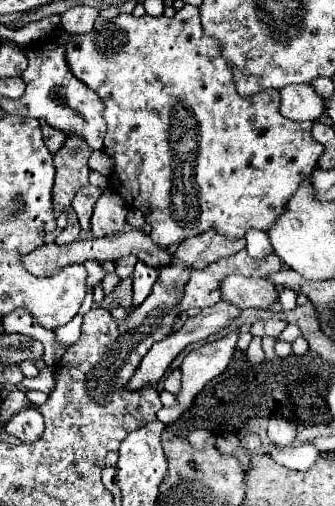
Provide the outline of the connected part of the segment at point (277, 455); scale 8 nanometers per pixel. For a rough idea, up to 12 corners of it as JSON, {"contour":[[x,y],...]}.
{"contour":[[312,445],[271,446],[268,455],[288,469],[308,469],[318,457]]}

